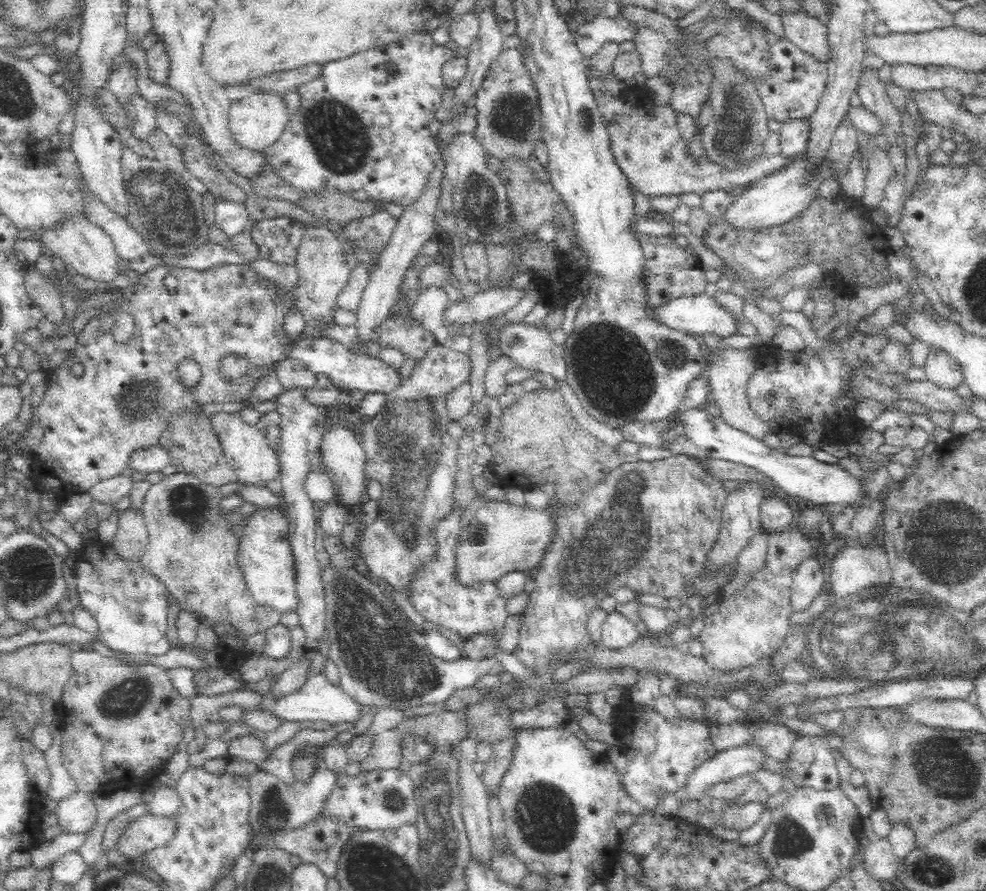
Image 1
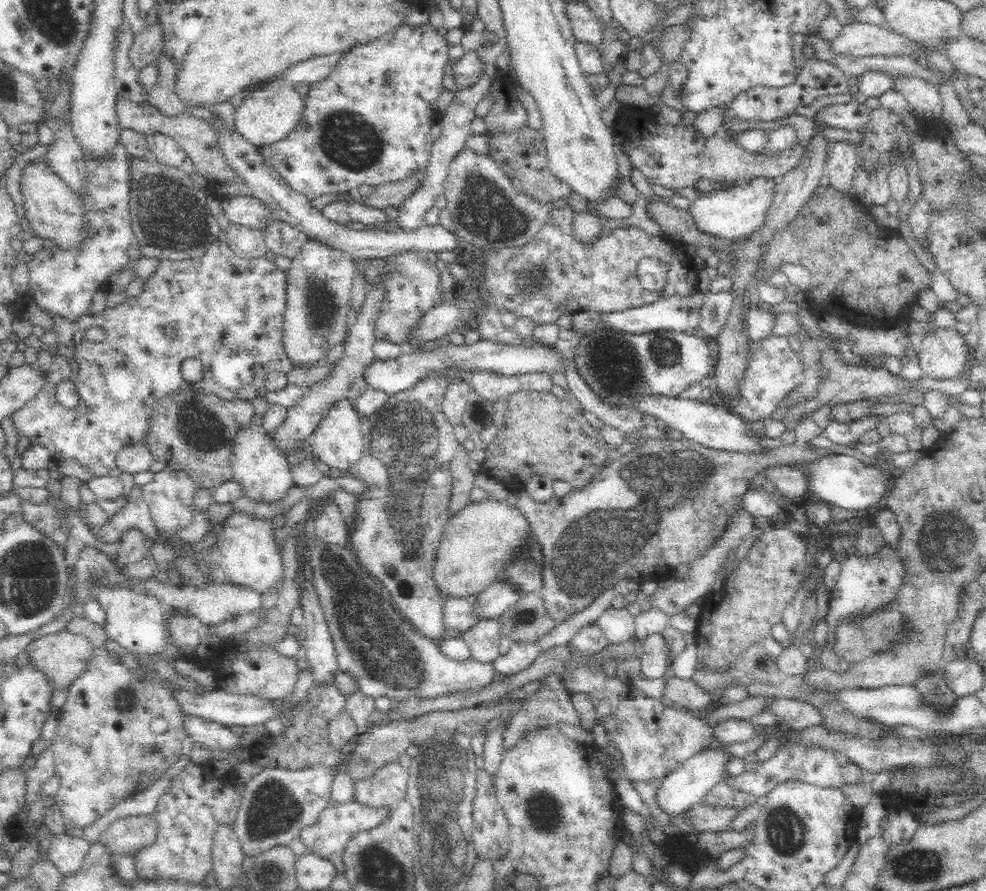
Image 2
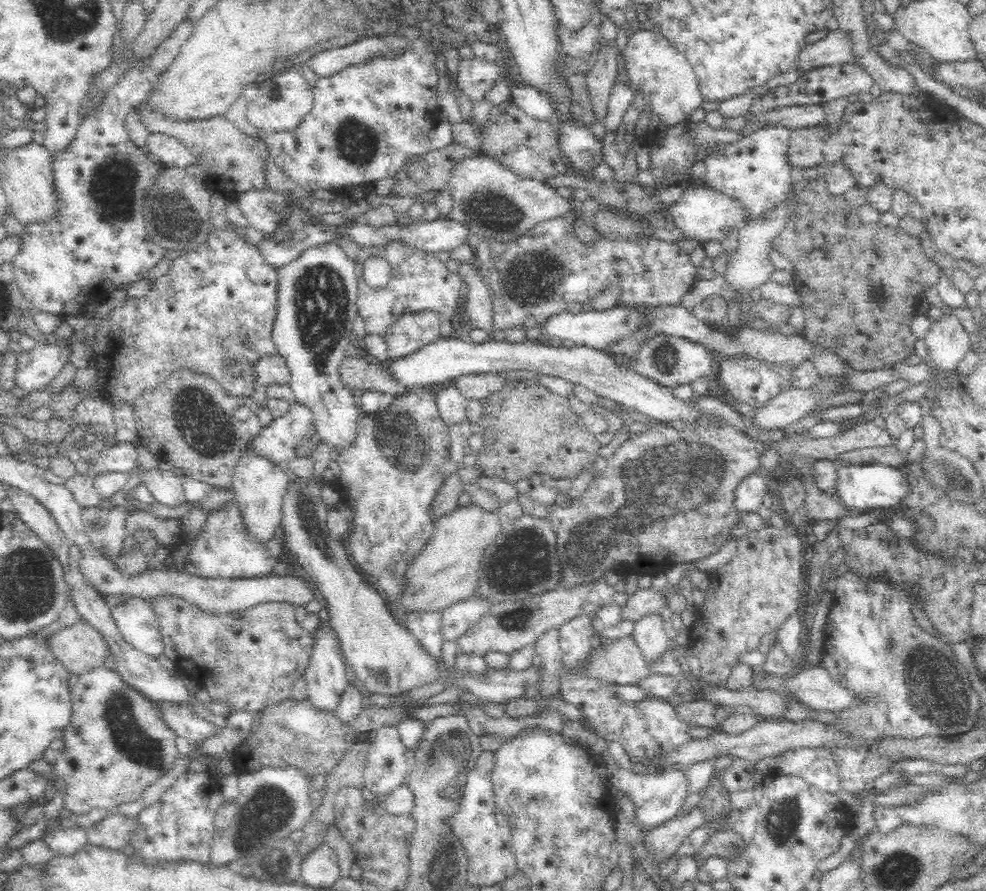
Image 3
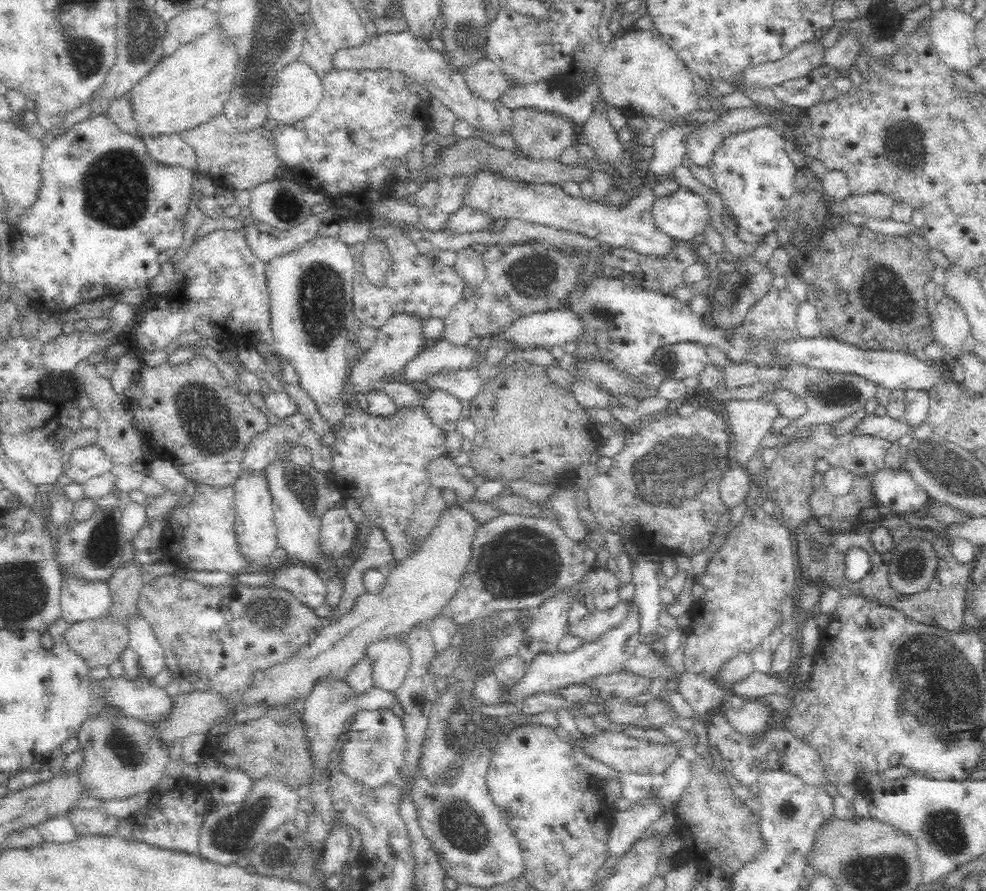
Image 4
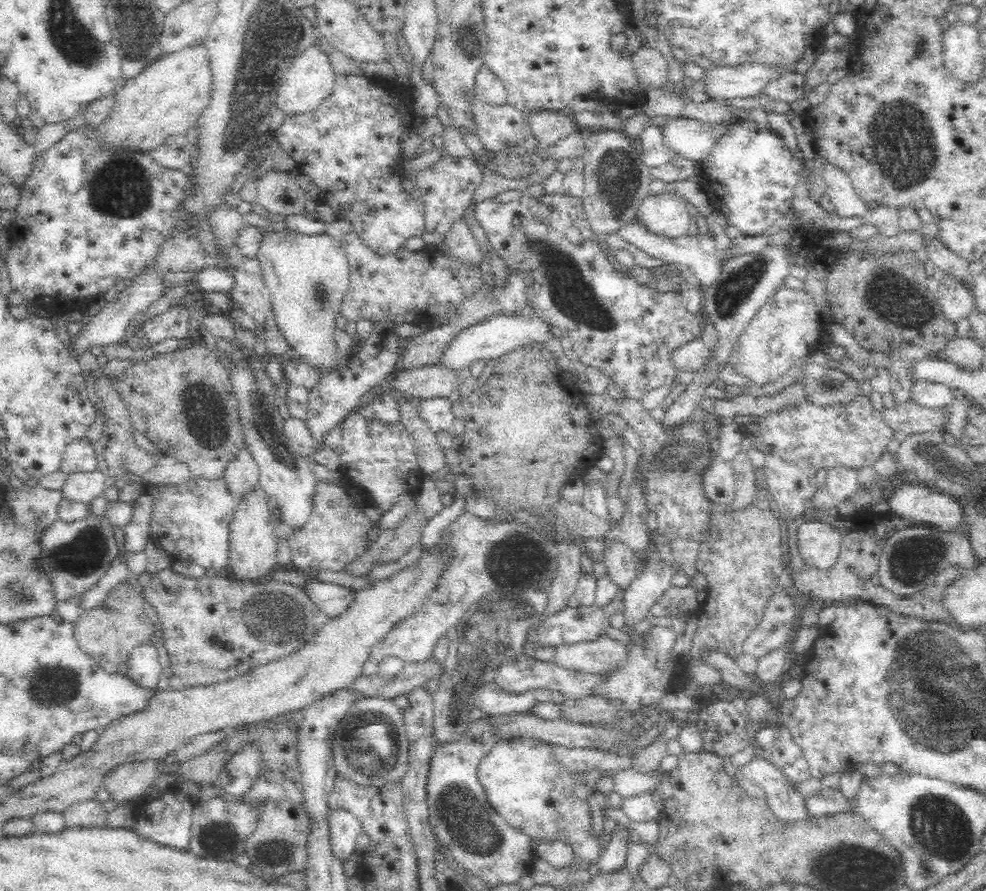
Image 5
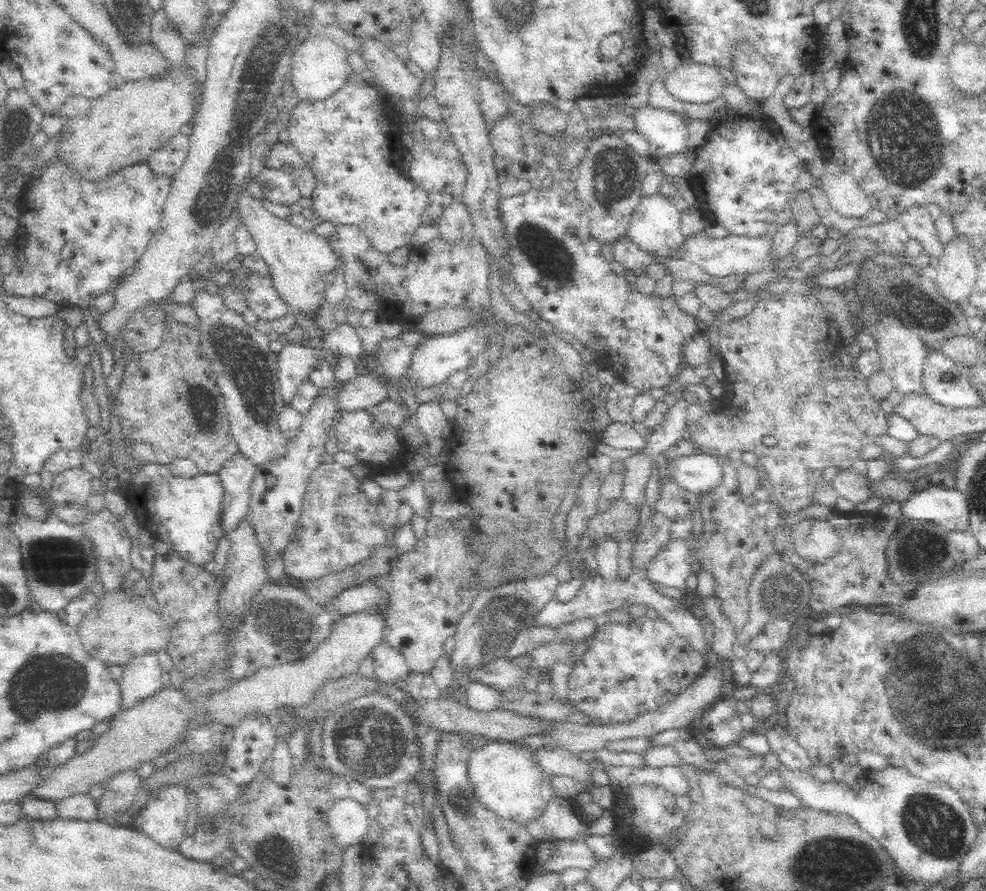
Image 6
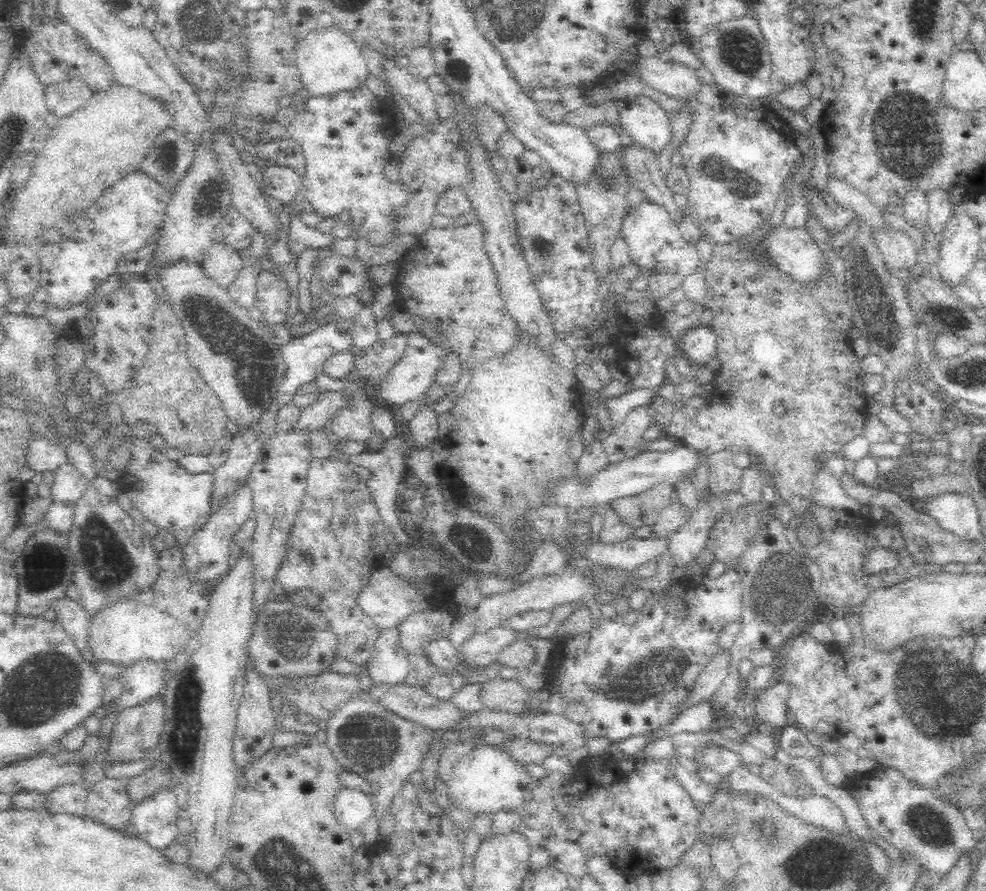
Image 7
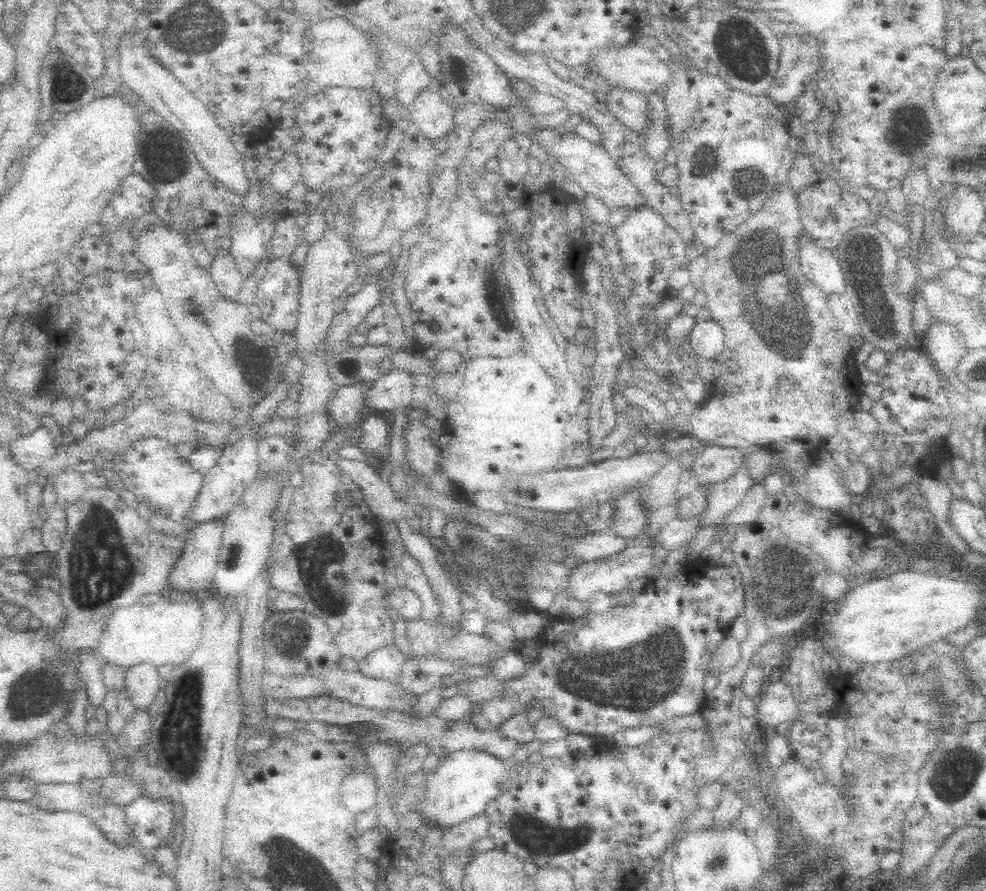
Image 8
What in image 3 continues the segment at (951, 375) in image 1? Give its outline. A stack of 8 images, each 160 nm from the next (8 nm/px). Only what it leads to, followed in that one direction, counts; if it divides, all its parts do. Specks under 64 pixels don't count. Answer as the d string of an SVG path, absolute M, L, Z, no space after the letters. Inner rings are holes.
M943 312L942 316L938 320L931 321L926 334L925 344L929 348L929 356L936 369L940 372L954 371L958 363L962 361L965 354L969 351L970 334L964 329L964 326L960 323L959 316L961 312L955 312L948 314Z

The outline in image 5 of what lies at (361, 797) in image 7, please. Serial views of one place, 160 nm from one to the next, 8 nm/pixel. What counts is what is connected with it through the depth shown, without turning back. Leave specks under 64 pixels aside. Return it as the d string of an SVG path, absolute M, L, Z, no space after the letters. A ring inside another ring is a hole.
M345 808L330 809L327 817L331 850L340 861L356 857L356 840L364 832L361 820Z

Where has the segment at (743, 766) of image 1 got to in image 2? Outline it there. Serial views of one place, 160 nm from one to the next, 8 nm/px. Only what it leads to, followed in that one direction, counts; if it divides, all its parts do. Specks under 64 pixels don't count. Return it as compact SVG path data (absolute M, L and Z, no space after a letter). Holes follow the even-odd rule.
M704 748L690 758L686 758L678 763L676 768L670 768L662 778L658 779L660 784L655 783L656 792L653 798L656 798L656 806L668 814L668 816L678 816L690 806L703 800L714 784L721 780L725 772L726 756L730 755L726 750L720 748Z

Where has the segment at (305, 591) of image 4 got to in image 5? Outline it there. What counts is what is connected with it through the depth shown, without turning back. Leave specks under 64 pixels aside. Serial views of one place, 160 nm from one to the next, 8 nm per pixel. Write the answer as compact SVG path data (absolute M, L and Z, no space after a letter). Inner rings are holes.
M313 576L308 577L304 588L316 606L328 616L337 617L344 614L355 604L357 591L352 587L319 581Z

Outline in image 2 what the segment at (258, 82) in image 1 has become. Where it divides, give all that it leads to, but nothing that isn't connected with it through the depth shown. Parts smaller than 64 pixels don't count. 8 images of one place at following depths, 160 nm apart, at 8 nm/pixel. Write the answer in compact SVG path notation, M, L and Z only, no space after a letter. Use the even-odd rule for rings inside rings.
M344 50L344 51L337 51L334 53L328 54L328 56L316 56L316 58L310 58L310 60L306 60L306 62L300 62L300 64L296 64L296 66L292 66L292 68L288 68L286 72L283 72L284 76L280 78L285 78L286 80L293 80L294 82L308 82L314 83L318 82L326 78L334 67L336 66L337 62L340 62L340 59L343 59L351 50Z

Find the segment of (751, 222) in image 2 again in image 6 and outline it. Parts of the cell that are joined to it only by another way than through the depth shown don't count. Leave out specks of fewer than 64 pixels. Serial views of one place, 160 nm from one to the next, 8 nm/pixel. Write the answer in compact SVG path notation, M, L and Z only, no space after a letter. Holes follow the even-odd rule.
M665 190L654 193L650 196L642 196L636 208L634 208L633 213L630 218L629 226L624 234L624 237L632 241L640 250L644 251L652 262L658 262L655 258L674 258L680 259L685 258L685 248L687 247L687 239L682 235L681 229L681 212L676 209L674 202L670 199L668 200L664 196Z

